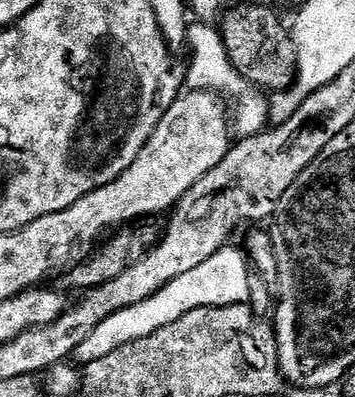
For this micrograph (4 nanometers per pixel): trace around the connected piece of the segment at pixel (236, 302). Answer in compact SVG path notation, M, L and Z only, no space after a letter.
M230 244L223 246L220 252L216 252L216 256L204 260L200 268L192 268L192 272L184 272L184 276L176 276L176 280L169 282L163 290L156 292L148 300L108 316L108 320L88 332L88 337L81 344L76 344L73 361L85 364L100 360L100 356L108 356L108 352L116 352L116 348L124 348L124 344L132 344L132 340L152 336L152 332L172 324L172 320L180 320L184 312L192 312L196 308L241 306L249 303L252 270L248 265L247 255L241 249L233 250L232 247Z

